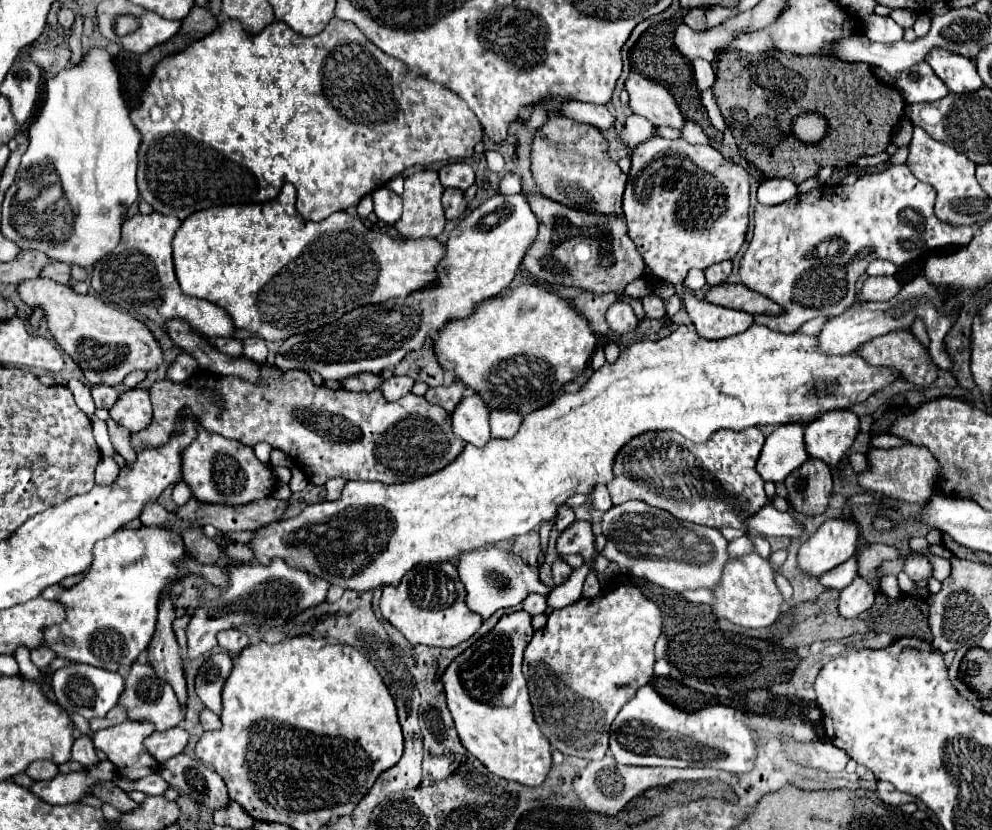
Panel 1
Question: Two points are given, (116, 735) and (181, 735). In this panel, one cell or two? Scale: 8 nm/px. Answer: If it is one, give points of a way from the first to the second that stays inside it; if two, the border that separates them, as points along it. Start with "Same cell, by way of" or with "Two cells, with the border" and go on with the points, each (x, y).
Two cells, with the border (156, 731), (143, 742), (143, 746), (160, 765)

